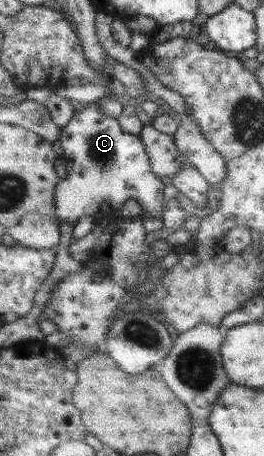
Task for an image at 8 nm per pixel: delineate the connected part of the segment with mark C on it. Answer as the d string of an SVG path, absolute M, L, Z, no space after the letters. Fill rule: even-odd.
M99 102L89 104L82 111L77 112L72 121L61 130L62 155L66 160L66 176L58 182L55 193L57 217L76 226L83 217L90 215L110 215L117 212L128 199L135 199L144 212L160 213L164 202L164 183L154 173L146 144L139 135L127 132L119 118L114 119L100 109Z

